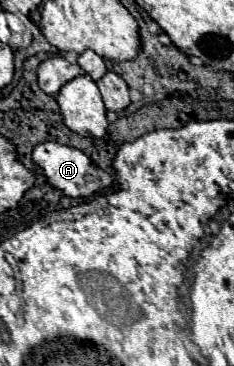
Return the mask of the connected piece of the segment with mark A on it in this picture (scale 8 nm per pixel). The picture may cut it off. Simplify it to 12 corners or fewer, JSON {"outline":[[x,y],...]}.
{"outline":[[39,143],[33,163],[65,197],[113,185],[83,151]]}

